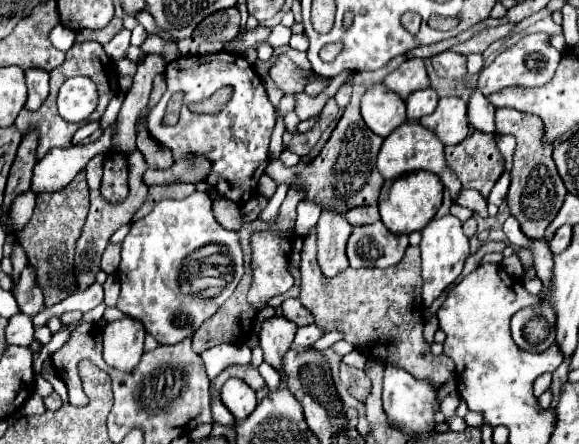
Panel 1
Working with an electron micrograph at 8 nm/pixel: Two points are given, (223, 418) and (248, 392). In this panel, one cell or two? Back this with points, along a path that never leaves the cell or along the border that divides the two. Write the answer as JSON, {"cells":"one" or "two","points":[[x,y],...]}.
{"cells":"two","points":[[218,394],[220,401],[224,403],[224,405],[230,410],[230,413],[232,413],[232,415],[234,416],[236,423]]}

